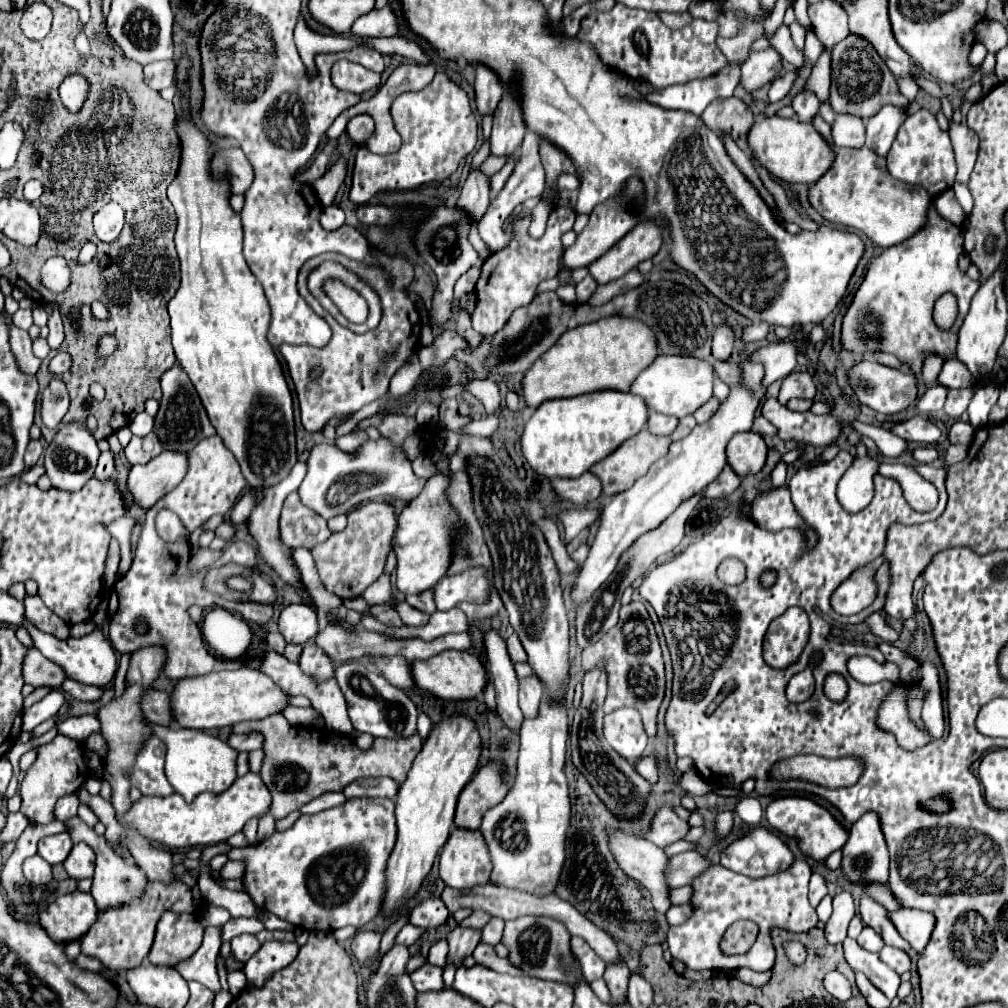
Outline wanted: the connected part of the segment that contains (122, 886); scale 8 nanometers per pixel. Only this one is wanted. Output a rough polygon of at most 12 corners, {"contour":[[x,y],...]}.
{"contour":[[79,818],[67,820],[73,842],[97,854],[91,894],[101,912],[145,892],[137,864],[115,854]]}

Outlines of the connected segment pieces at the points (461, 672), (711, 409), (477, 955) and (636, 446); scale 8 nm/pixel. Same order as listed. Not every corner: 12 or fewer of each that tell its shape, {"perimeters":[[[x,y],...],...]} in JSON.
{"perimeters":[[[447,650],[413,662],[419,688],[443,700],[485,692],[485,664]],[[711,398],[697,412],[697,422],[707,422],[719,408],[719,400]],[[479,944],[473,952],[477,964],[495,972],[521,975],[505,958],[499,958],[493,946]],[[641,430],[591,468],[613,496],[667,456],[669,436]]]}

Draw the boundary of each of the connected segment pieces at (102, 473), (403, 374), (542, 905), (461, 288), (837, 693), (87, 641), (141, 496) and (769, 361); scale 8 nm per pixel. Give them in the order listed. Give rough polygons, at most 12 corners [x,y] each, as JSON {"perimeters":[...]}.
{"perimeters":[[[101,452],[95,478],[107,482],[115,476],[113,452]],[[419,358],[393,376],[393,396],[409,392],[421,370]],[[493,886],[445,888],[441,900],[513,920],[549,916],[581,936],[605,962],[617,946],[559,896],[537,898]],[[469,268],[461,280],[455,282],[455,306],[457,316],[459,298],[471,292],[480,276],[478,268]],[[839,674],[825,680],[829,700],[845,700],[847,680]],[[23,620],[33,646],[83,684],[105,686],[117,670],[103,632],[67,640]],[[187,454],[133,466],[127,492],[149,510],[187,472]],[[807,340],[769,344],[749,352],[765,368],[763,384],[791,374]]]}

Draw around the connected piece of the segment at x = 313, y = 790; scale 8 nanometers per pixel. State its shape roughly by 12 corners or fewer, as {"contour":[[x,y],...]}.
{"contour":[[237,724],[265,736],[261,778],[285,818],[367,776],[403,782],[421,738],[297,728]]}

